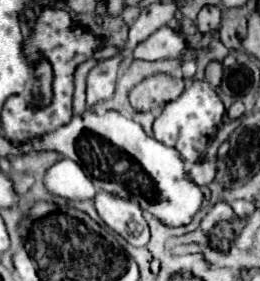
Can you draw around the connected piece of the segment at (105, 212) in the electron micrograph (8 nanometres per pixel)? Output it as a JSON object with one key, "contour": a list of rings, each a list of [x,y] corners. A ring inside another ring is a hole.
{"contour":[[[97,192],[95,208],[101,220],[131,246],[145,246],[149,242],[149,226],[137,202],[125,200],[117,194]]]}

